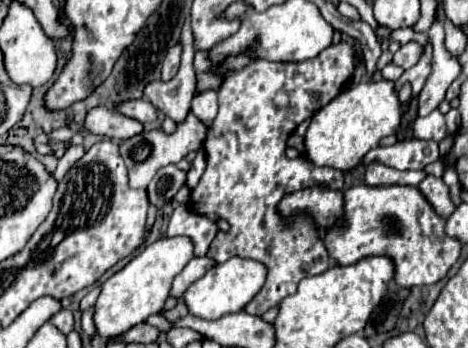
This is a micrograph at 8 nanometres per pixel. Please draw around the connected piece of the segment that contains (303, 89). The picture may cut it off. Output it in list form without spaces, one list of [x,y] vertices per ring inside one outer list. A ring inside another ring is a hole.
[[[341,40],[339,44],[331,44],[329,48],[325,48],[319,56],[305,60],[305,62],[269,62],[269,60],[253,60],[249,62],[243,70],[227,70],[223,74],[223,82],[219,86],[219,114],[215,116],[215,120],[207,126],[207,138],[203,142],[203,150],[207,154],[207,168],[197,184],[195,190],[191,190],[191,198],[189,198],[189,208],[191,212],[209,218],[211,222],[217,220],[227,220],[229,222],[229,230],[223,232],[219,230],[211,250],[207,252],[207,256],[211,260],[215,260],[217,264],[229,260],[231,256],[241,256],[241,258],[251,258],[261,262],[267,268],[267,282],[265,288],[259,290],[259,294],[245,306],[247,314],[253,316],[261,316],[263,312],[267,312],[273,306],[279,306],[279,302],[293,294],[297,290],[297,284],[307,278],[307,276],[315,276],[315,274],[323,274],[329,268],[329,254],[325,250],[323,240],[319,238],[319,230],[317,226],[313,226],[313,218],[305,218],[305,214],[301,214],[301,218],[295,218],[293,222],[289,222],[289,226],[285,226],[285,222],[281,222],[281,214],[277,214],[277,202],[291,192],[297,190],[305,190],[309,186],[323,186],[329,190],[343,190],[343,172],[335,170],[335,168],[327,168],[327,166],[315,166],[309,160],[289,160],[285,156],[285,142],[289,138],[289,134],[307,118],[313,116],[313,112],[317,112],[319,108],[323,108],[325,104],[329,104],[335,96],[339,96],[347,84],[349,78],[353,76],[355,70],[355,58],[357,52],[355,48]],[[285,90],[289,94],[289,106],[287,108],[275,108],[273,106],[273,96]]]

